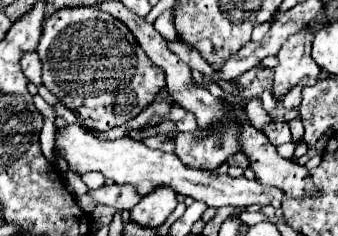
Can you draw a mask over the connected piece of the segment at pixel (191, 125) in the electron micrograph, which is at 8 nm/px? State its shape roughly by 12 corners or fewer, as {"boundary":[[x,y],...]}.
{"boundary":[[187,111],[183,120],[176,122],[180,132],[198,130],[196,118]]}

